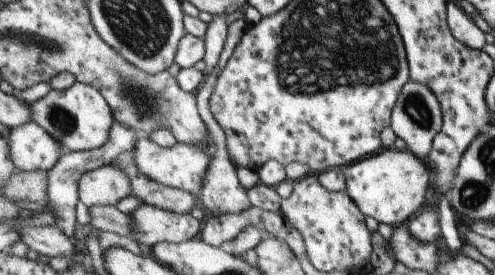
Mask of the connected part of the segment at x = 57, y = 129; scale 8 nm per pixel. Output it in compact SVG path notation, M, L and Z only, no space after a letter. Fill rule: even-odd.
M75 82L67 89L51 89L45 97L31 103L31 109L31 122L43 127L49 135L53 135L63 145L64 154L103 147L111 137L111 129L117 122L113 109L103 97L103 93L93 85L82 82Z

